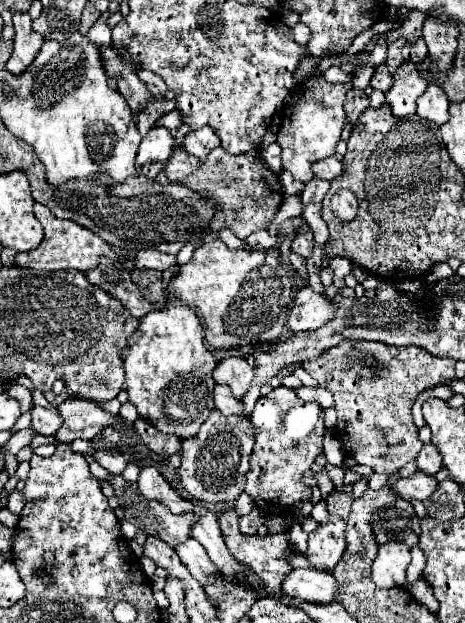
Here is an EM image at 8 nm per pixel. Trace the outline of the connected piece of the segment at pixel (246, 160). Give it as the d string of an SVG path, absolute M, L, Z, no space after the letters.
M222 146L212 150L206 162L192 172L192 176L186 176L182 182L192 192L198 192L212 204L216 204L216 214L212 218L212 232L218 232L222 228L232 230L240 240L246 240L250 234L258 230L268 230L274 216L278 214L278 208L284 200L282 184L278 176L266 166L262 154L258 150L244 152L244 154L228 154Z

